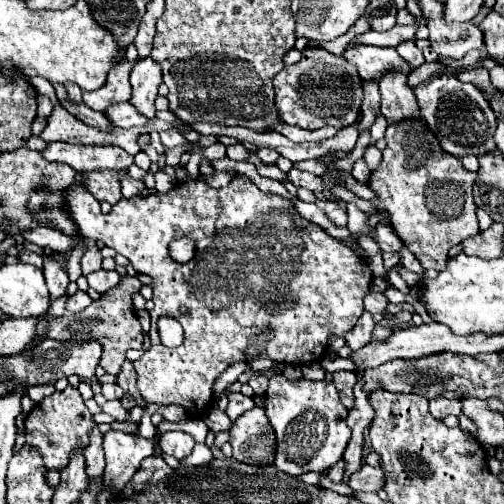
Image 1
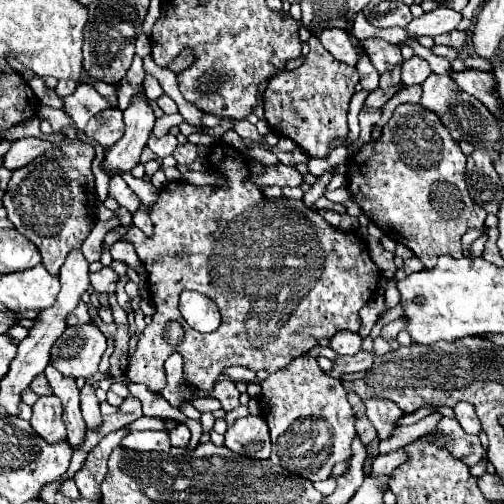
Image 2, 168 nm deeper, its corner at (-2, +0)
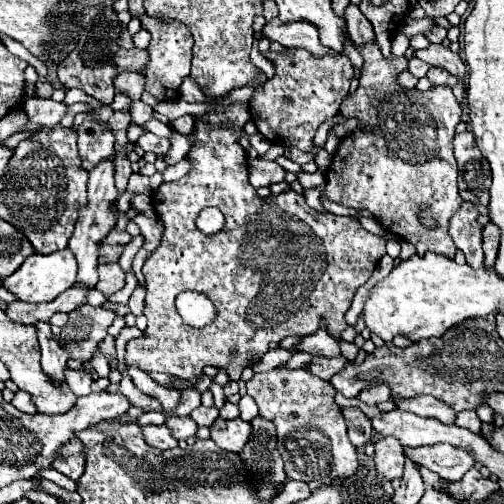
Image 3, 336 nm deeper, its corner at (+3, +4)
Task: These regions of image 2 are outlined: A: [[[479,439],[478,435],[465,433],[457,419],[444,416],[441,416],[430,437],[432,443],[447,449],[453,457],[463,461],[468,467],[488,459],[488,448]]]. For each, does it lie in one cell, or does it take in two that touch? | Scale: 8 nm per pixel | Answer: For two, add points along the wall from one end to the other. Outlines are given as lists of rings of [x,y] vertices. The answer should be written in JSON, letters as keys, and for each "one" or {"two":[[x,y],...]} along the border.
{"A":"one"}

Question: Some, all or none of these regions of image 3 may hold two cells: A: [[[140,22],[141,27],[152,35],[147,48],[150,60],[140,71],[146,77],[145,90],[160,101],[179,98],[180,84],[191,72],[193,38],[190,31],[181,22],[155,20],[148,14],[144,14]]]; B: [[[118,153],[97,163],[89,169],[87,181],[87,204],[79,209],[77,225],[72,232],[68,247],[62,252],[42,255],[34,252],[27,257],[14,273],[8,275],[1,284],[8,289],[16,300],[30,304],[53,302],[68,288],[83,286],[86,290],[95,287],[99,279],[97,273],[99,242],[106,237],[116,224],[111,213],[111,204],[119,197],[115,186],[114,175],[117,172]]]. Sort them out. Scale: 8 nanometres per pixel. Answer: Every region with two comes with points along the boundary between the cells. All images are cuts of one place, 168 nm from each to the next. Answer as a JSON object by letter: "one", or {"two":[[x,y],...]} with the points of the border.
{"A":"one","B":{"two":[[66,248],[73,255],[76,264],[75,286]]}}

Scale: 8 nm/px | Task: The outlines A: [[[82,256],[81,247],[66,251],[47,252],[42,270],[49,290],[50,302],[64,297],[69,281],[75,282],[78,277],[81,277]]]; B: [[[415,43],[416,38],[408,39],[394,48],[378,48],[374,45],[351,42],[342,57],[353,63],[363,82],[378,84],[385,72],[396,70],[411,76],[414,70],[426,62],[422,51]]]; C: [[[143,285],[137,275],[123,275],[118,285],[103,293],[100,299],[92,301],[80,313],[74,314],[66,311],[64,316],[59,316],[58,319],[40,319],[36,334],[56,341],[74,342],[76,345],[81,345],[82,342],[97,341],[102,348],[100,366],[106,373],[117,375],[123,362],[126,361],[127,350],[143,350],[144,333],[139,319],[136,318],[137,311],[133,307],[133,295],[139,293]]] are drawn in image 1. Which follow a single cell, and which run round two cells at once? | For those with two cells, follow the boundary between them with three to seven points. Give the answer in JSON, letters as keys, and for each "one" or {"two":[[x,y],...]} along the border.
{"A":{"two":[[54,252],[54,258],[63,267],[69,280]]},"B":{"two":[[395,48],[399,56],[413,70]]},"C":"one"}

